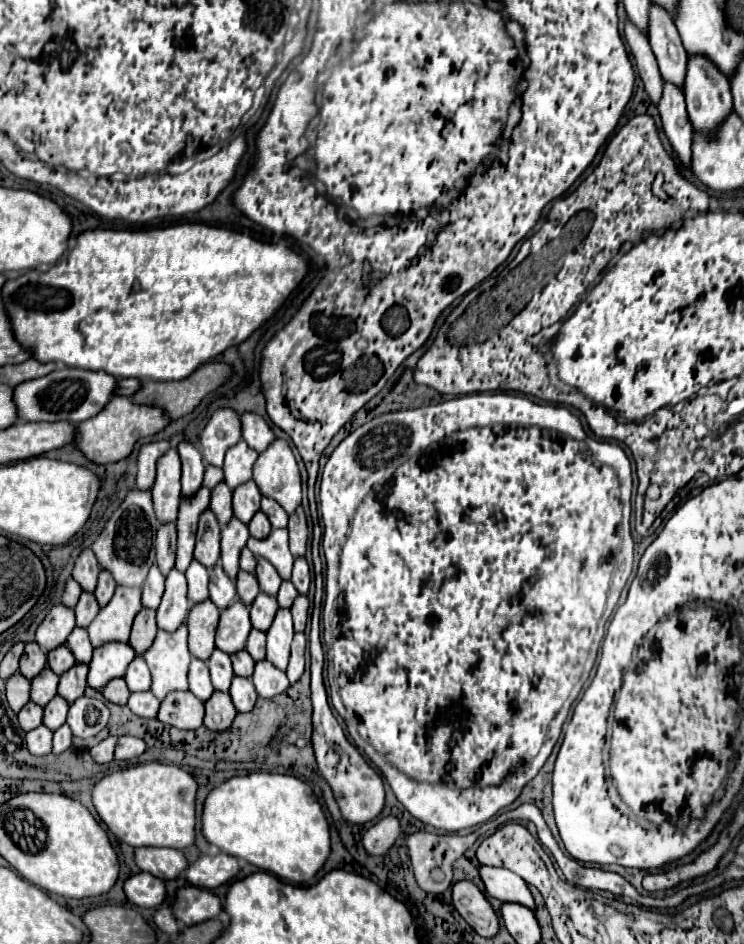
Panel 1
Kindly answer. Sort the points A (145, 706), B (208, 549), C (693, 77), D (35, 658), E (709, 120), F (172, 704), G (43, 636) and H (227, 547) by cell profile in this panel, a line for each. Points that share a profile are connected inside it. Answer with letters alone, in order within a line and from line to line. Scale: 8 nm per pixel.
A
B
C E
D
F
G
H

